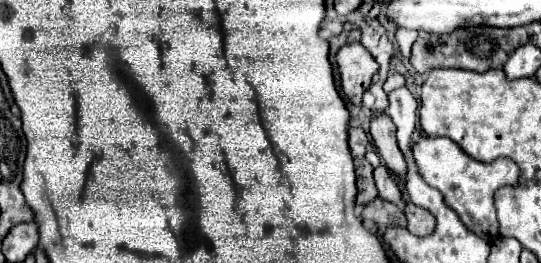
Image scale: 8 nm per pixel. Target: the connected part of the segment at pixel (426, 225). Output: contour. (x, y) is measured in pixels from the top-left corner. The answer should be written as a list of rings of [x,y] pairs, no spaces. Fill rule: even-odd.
[[[408,202],[406,208],[404,208],[404,214],[408,218],[408,230],[412,234],[416,234],[416,236],[430,236],[434,232],[436,220],[434,220],[434,216],[428,210]]]

